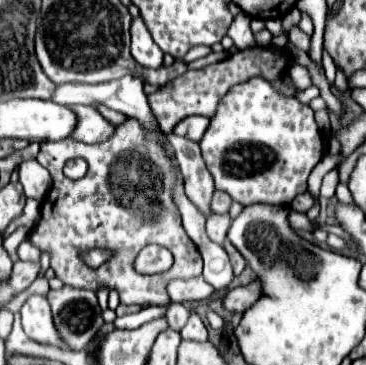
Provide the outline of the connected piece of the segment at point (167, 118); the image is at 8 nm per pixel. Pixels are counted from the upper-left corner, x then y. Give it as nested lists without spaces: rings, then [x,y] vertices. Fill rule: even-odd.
[[[271,48],[271,52],[275,52],[275,54],[241,54],[241,52],[235,52],[217,64],[205,66],[201,70],[187,70],[185,74],[171,80],[167,86],[149,94],[147,98],[151,104],[151,112],[155,112],[155,120],[159,120],[159,128],[167,134],[167,132],[171,132],[171,128],[179,120],[183,120],[191,114],[211,118],[215,114],[215,106],[219,104],[219,100],[227,94],[227,90],[231,86],[247,82],[249,78],[255,78],[255,76],[271,80],[271,84],[275,84],[275,88],[281,96],[295,96],[295,90],[283,82],[283,76],[287,74],[287,60],[293,60],[291,52],[287,48],[279,48],[279,50]]]

